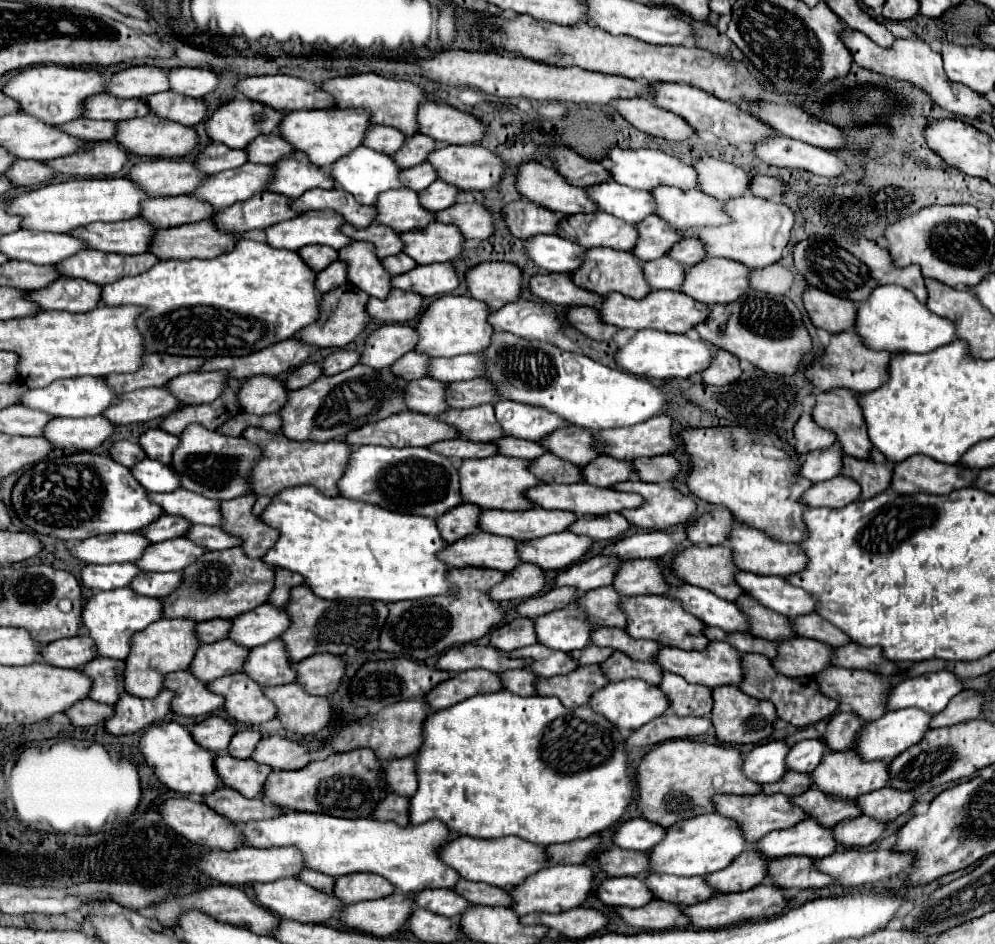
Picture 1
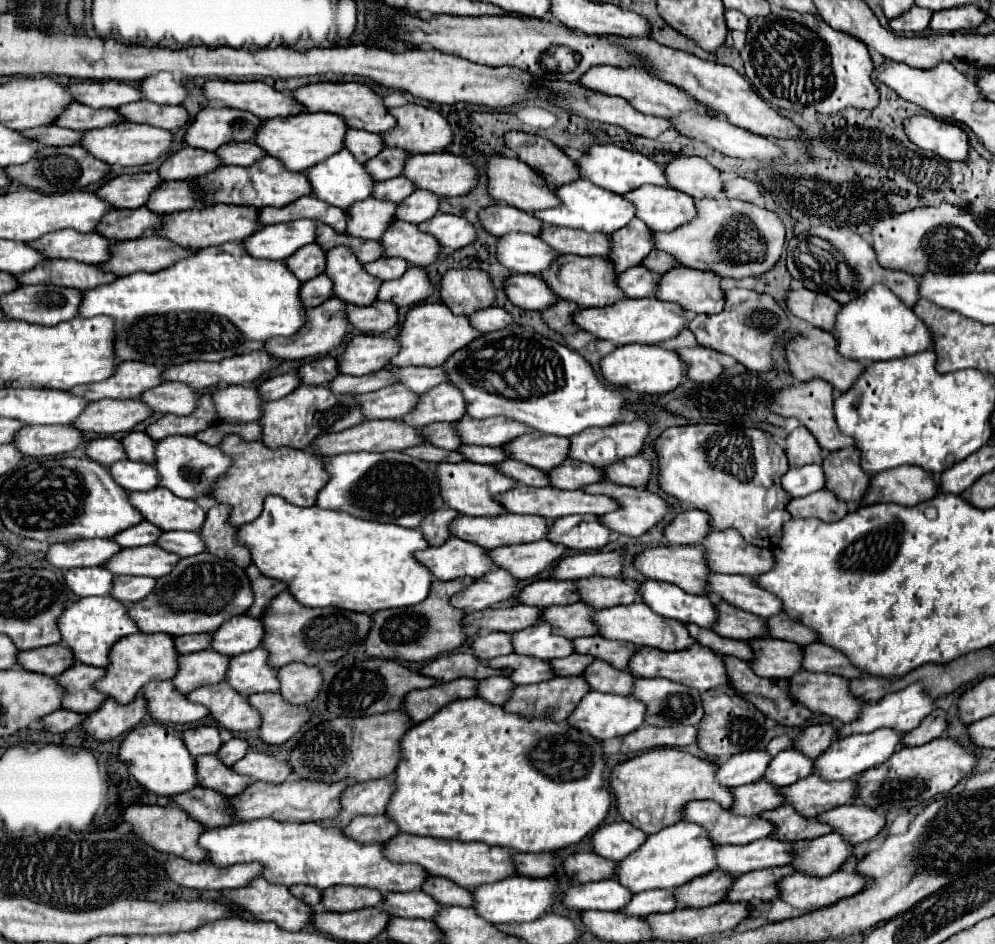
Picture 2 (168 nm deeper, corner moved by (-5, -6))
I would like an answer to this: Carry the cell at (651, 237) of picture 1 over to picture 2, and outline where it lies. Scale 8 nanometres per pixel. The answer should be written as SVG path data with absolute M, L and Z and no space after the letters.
M634 219L630 225L614 231L610 235L610 261L614 261L614 271L622 273L630 267L642 263L642 259L654 249L652 245L652 231L646 227L644 221Z

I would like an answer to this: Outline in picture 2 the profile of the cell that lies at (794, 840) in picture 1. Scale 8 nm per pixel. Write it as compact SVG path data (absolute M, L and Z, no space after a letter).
M764 837L762 841L752 841L748 845L716 845L714 853L720 871L730 877L740 877L748 871L788 865L792 861L790 847L790 843Z

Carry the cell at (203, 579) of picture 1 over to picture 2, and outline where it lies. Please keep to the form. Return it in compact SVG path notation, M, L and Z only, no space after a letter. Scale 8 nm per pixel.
M210 553L180 559L178 565L162 579L156 579L154 593L146 601L130 605L130 617L138 621L138 631L166 633L172 637L188 633L212 633L224 621L242 615L252 605L252 589L242 567Z

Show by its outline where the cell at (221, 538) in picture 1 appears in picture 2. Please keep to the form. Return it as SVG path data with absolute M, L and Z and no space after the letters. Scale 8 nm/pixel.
M182 531L162 533L162 537L158 537L158 541L154 545L162 547L170 553L176 553L178 557L190 557L190 555L202 553L206 549L206 545L198 533L182 533Z

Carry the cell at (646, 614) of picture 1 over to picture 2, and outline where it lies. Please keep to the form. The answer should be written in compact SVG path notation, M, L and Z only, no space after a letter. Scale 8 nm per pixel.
M630 603L630 605L618 605L602 611L594 611L594 623L598 625L598 635L606 639L618 639L618 641L630 641L638 647L654 647L660 651L678 651L686 649L694 643L694 639L688 635L686 627L674 619L664 619L650 611L644 603Z

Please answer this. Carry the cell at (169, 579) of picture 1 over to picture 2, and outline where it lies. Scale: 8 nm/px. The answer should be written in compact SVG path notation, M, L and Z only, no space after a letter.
M118 577L118 581L114 581L114 593L110 595L130 605L134 601L144 599L154 589L154 585L156 579L152 577Z

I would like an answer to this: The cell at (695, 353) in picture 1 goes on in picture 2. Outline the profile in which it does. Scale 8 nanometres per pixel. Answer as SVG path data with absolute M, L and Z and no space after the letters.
M624 345L624 347L616 347L610 355L600 359L600 373L602 377L616 387L624 387L636 393L646 393L646 395L654 395L654 393L668 393L674 387L680 385L682 377L686 375L686 365L682 363L682 359L668 349L662 349L658 345Z

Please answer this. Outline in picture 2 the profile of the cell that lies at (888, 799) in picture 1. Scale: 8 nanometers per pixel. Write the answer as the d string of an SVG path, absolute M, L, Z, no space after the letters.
M856 803L834 807L820 817L826 821L826 825L834 825L834 831L840 833L848 845L868 841L884 827L884 815Z

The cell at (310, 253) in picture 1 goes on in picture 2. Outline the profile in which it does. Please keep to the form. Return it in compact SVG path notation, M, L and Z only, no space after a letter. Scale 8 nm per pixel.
M310 243L310 245L304 245L302 249L298 249L298 253L294 253L294 257L288 257L284 263L298 277L298 281L304 283L324 271L324 265L326 265L324 255L326 253L322 249L318 249L316 243Z

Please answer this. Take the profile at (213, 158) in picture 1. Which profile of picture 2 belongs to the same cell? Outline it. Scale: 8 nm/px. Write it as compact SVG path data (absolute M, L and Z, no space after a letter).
M184 147L178 153L168 155L166 161L160 165L158 173L162 173L162 177L166 177L166 181L170 181L170 179L184 181L184 179L192 179L192 177L204 175L204 173L210 173L216 167L220 167L220 161L218 161L218 157L214 157L214 153Z

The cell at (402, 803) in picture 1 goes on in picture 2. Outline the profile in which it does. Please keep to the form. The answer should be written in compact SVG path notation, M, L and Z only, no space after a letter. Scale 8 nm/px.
M376 815L376 817L354 817L350 825L342 829L346 835L350 835L358 843L374 843L382 841L386 843L390 837L398 833L398 827L386 819L386 815Z

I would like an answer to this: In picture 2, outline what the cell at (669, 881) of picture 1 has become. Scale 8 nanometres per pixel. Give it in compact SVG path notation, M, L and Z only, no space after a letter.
M650 889L634 895L622 913L634 913L636 917L646 917L650 913L668 913L676 909L678 903L670 889Z

